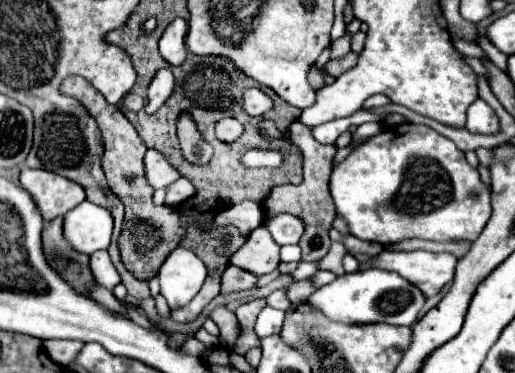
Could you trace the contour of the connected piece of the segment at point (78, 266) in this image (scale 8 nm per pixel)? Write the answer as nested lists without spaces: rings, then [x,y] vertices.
[[[54,218],[42,232],[44,252],[48,254],[48,262],[72,282],[82,294],[86,292],[88,284],[94,282],[90,268],[88,268],[88,256],[76,254],[74,250],[68,250],[68,244],[62,238],[62,218]]]

